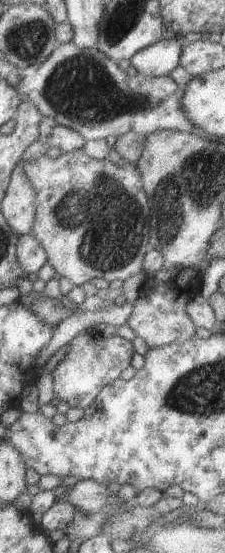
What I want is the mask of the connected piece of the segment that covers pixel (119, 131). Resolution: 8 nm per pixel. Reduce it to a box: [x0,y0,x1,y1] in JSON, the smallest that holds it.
[16,41,192,140]

